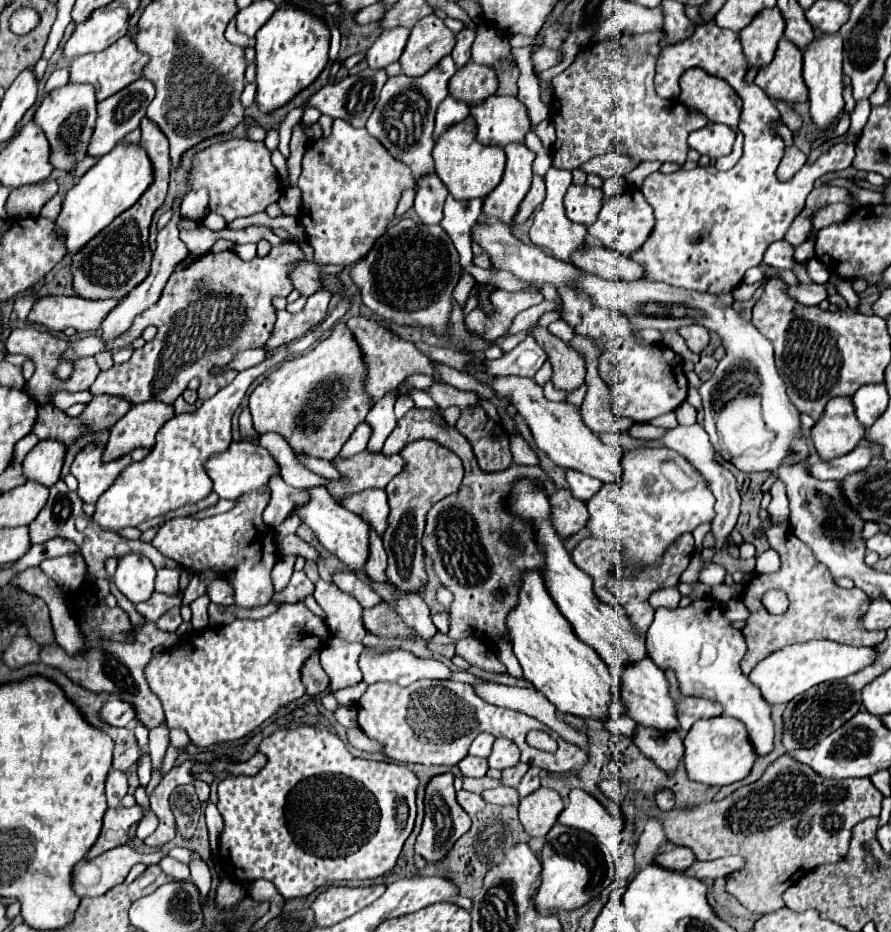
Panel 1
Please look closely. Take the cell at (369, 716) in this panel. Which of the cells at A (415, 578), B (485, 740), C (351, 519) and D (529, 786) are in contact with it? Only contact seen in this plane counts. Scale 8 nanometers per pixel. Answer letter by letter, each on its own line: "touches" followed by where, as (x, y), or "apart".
A: apart
B: touches (478, 734)
C: apart
D: touches (536, 766)

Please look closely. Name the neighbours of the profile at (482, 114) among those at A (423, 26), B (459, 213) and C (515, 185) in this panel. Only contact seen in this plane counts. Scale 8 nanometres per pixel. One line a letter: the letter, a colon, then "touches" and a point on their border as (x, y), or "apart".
A: apart
B: apart
C: touches (513, 143)

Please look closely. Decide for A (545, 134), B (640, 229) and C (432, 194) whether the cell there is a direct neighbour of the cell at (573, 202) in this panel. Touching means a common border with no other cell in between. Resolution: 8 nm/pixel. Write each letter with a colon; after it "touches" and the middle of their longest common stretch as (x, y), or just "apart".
A: apart
B: touches (598, 214)
C: apart

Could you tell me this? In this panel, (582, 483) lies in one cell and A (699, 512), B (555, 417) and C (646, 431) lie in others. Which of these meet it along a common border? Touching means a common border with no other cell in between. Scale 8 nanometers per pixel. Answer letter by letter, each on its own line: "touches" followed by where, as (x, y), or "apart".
A: touches (594, 493)
B: touches (586, 474)
C: apart

